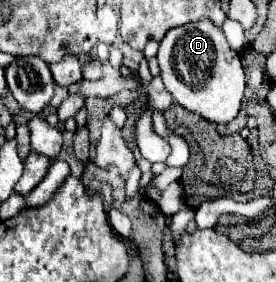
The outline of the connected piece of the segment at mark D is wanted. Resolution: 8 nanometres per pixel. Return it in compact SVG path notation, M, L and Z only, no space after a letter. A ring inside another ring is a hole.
M205 19L171 29L161 41L157 61L161 79L177 105L213 123L229 123L237 117L245 91L243 65L239 55L229 47L223 31L211 21Z

